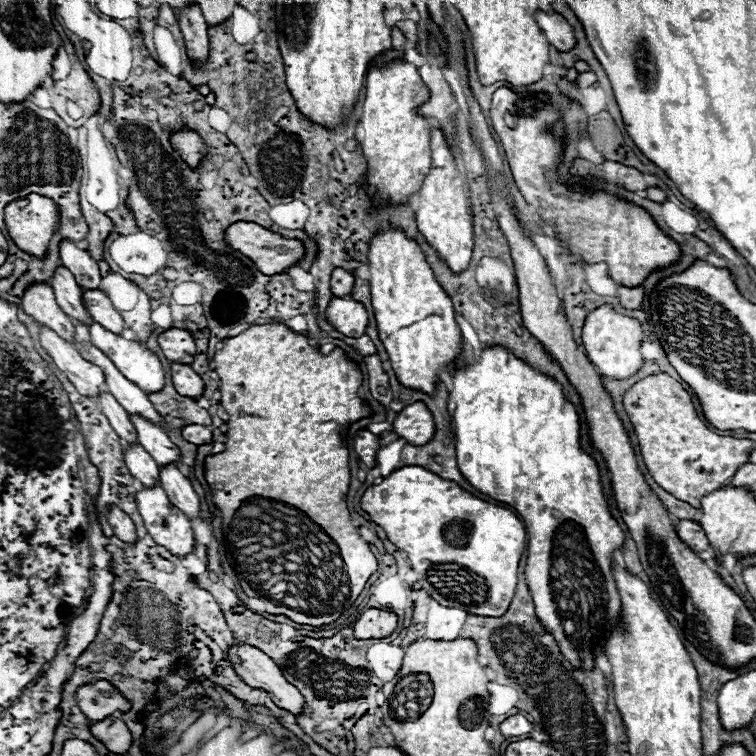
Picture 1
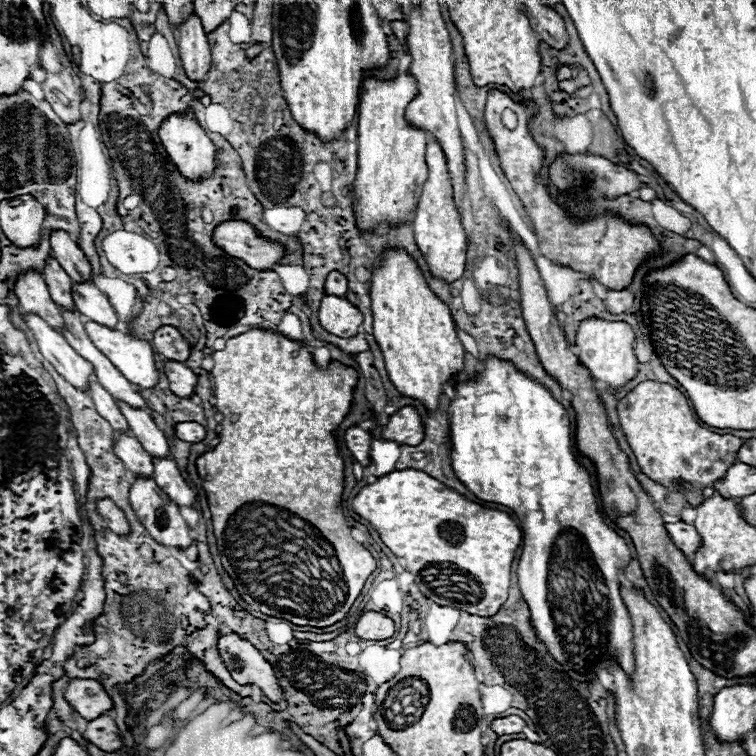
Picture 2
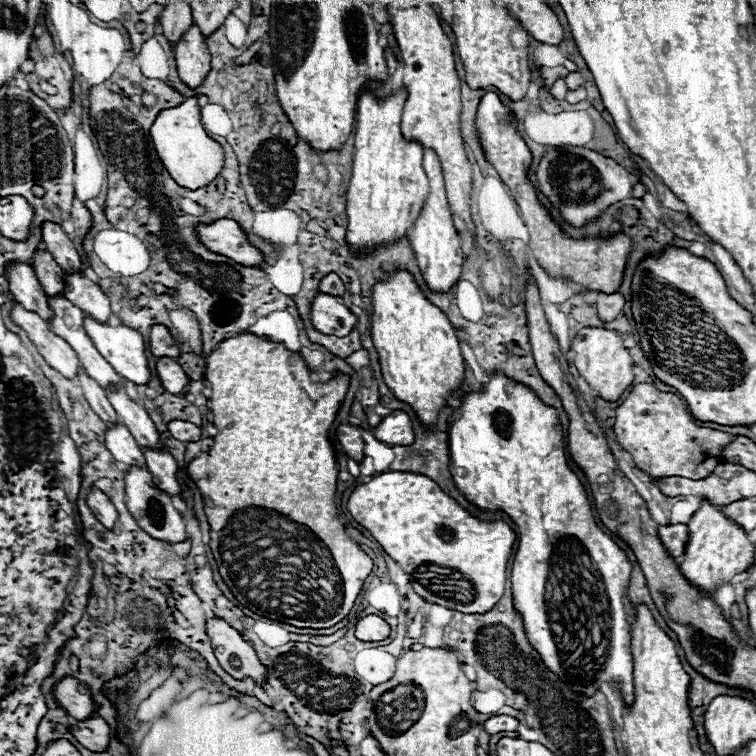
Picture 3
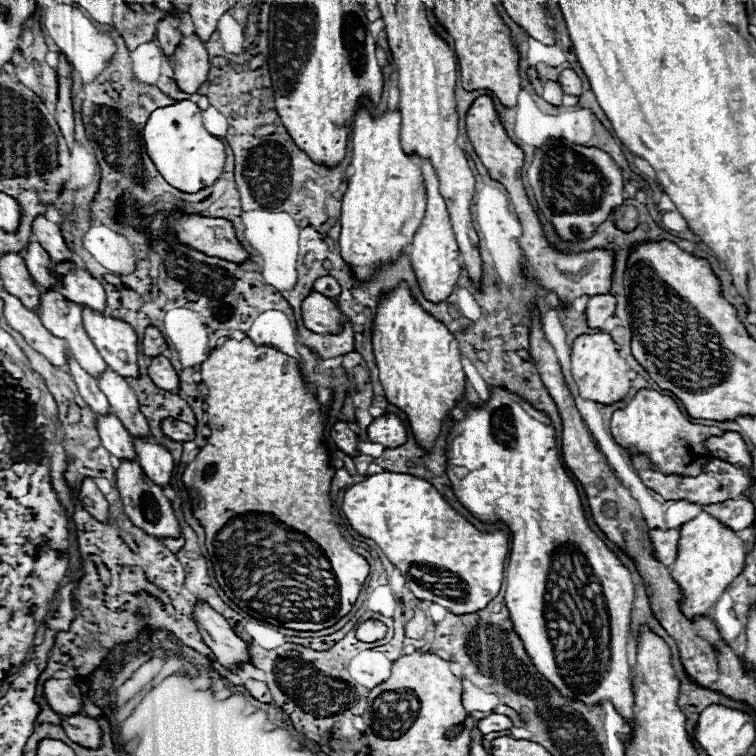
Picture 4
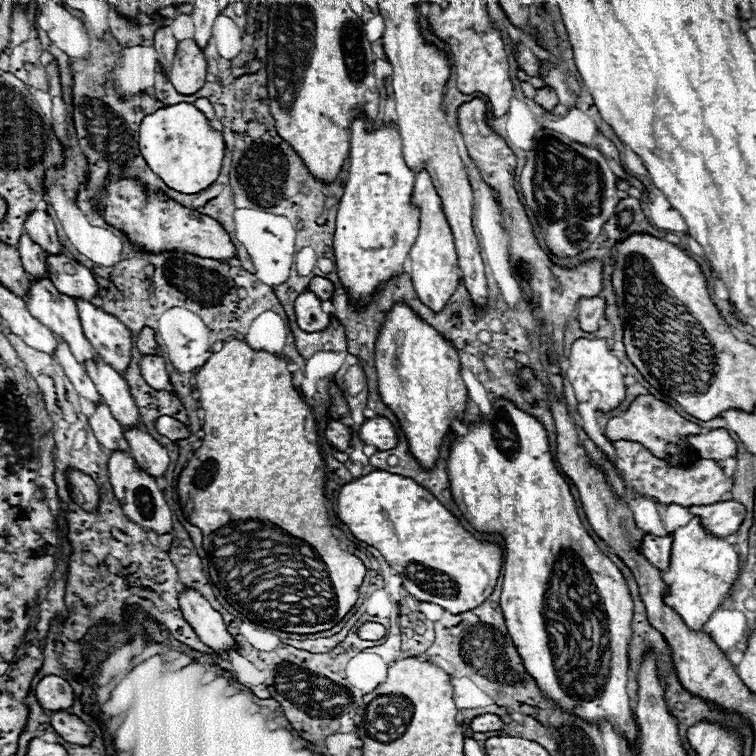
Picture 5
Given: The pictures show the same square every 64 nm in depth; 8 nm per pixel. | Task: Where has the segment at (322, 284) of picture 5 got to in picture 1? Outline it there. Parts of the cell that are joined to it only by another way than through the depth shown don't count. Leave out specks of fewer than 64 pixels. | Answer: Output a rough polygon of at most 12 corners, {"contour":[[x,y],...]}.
{"contour":[[344,268],[332,272],[330,286],[338,298],[350,296],[354,276]]}

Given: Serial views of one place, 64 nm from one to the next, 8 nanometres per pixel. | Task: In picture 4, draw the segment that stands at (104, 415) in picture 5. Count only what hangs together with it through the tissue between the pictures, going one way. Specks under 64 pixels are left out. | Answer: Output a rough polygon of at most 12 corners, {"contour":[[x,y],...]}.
{"contour":[[114,414],[98,416],[104,448],[118,460],[138,460],[134,438]]}

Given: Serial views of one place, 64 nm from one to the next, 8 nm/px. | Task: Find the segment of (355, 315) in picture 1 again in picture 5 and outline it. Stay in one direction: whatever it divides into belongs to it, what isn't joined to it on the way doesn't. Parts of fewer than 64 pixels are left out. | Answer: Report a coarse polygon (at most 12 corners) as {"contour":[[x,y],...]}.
{"contour":[[314,292],[296,298],[298,326],[320,332],[330,326],[332,314],[322,310]]}

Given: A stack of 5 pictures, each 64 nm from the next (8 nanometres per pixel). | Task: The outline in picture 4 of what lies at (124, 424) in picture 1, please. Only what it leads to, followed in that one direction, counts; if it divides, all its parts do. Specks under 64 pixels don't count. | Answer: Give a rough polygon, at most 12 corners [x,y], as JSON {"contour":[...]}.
{"contour":[[70,358],[74,378],[84,402],[98,414],[108,414],[104,392],[76,360]]}

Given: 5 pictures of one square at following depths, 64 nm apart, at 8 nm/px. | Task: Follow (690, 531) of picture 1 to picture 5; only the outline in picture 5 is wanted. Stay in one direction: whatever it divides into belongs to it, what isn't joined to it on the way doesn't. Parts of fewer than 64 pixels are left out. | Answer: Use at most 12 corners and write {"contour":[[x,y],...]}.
{"contour":[[644,536],[642,554],[662,572],[670,566],[674,536]]}

